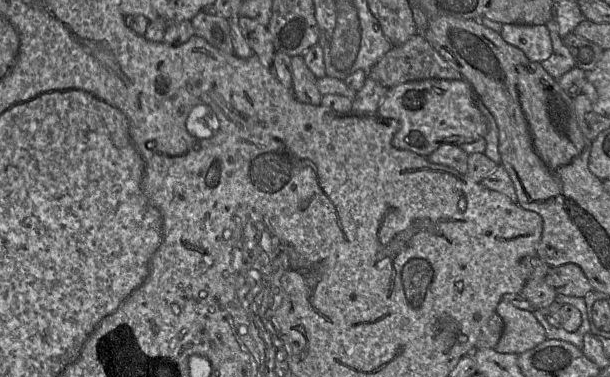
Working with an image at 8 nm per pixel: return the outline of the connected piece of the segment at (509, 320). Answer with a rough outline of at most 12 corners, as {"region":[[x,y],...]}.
{"region":[[501,300],[494,350],[522,354],[547,340],[531,312]]}

